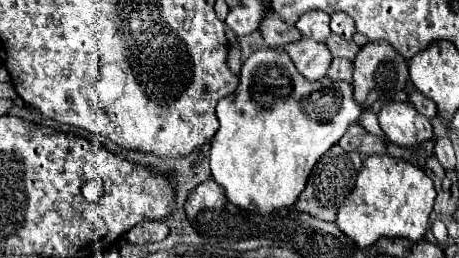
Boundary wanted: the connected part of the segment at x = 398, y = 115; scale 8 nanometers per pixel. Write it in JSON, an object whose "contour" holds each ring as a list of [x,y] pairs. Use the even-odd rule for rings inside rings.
{"contour":[[[401,101],[387,103],[377,117],[383,133],[395,145],[417,147],[419,141],[433,137],[429,119],[421,115],[411,103],[401,103]]]}

